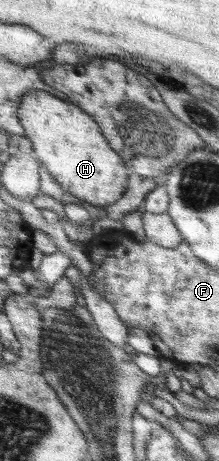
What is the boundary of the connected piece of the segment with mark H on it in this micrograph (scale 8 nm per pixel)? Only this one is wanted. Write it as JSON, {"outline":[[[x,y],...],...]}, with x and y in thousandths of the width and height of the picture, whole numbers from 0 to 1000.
{"outline":[[[146,197],[146,202],[110,204],[110,210],[91,215],[78,247],[87,265],[110,275],[110,295],[146,308],[169,345],[201,354],[201,362],[215,362],[228,380],[292,414],[447,449],[484,449],[530,440],[575,414],[594,369],[566,358],[562,345],[493,317],[493,306],[457,286],[452,271],[402,245],[329,223],[247,210],[247,206],[192,197]]]}

